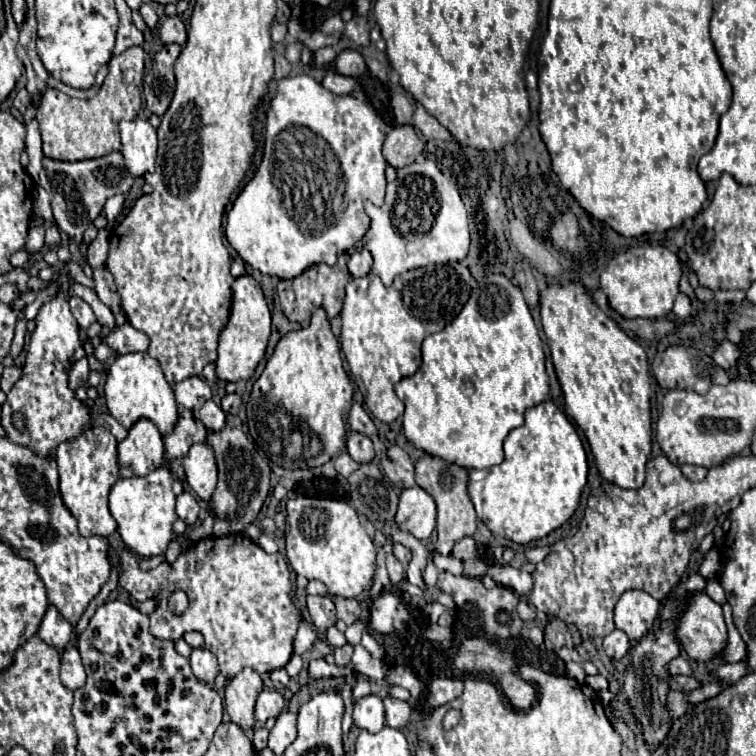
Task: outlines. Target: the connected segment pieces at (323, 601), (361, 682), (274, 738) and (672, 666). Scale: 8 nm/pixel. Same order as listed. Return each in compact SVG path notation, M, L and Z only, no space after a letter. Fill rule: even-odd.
M308 595L308 613L310 613L310 619L312 619L316 631L320 631L320 633L324 633L336 621L334 603L330 597Z
M357 674L357 683L353 689L354 702L356 702L357 699L362 697L363 692L364 692L364 696L371 693L370 683L366 676ZM355 692L358 692L358 693L355 693Z
M282 711L280 717L276 719L276 725L270 729L270 737L268 737L268 747L276 753L282 755L284 749L296 739L298 731L296 731L296 715L290 711Z
M682 657L672 659L672 661L668 663L668 671L670 671L672 675L676 675L676 673L680 673L680 675L690 675L690 673L692 673L692 671L690 671L690 663L688 663L686 659L682 659Z

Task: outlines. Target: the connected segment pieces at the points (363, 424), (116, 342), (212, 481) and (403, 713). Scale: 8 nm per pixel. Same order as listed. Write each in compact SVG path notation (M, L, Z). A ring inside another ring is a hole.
M354 403L350 413L348 413L348 425L352 431L358 431L358 433L364 433L368 437L372 437L376 433L376 427L370 419L370 415L364 411L364 407L360 403Z
M128 323L112 329L108 337L102 337L102 343L106 343L112 351L120 351L120 353L134 353L148 349L148 337L142 331L136 331Z
M192 445L188 455L182 459L184 471L186 471L186 481L194 489L194 493L208 505L212 499L212 491L216 489L218 481L218 469L216 469L216 459L214 451L208 445Z
M386 697L384 699L384 707L386 707L386 725L392 729L402 729L408 719L410 719L410 705L406 701L394 699L394 697Z

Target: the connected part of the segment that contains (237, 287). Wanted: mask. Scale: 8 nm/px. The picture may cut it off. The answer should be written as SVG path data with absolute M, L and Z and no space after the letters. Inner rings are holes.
M242 275L234 281L232 291L234 291L232 313L230 313L228 325L220 333L218 361L216 361L216 375L222 381L250 379L256 371L256 365L266 353L266 343L270 337L270 309L264 299L260 283L250 275Z

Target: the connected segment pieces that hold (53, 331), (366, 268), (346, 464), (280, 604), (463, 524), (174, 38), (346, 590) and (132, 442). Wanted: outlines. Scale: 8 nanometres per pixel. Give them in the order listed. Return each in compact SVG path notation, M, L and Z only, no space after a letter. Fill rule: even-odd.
M58 287L56 295L52 295L36 315L36 331L30 339L30 349L26 357L26 365L22 369L22 379L12 387L8 393L6 403L2 405L2 427L6 429L6 437L18 445L26 445L38 455L52 455L56 453L58 443L66 439L78 437L86 431L90 411L74 397L74 391L68 389L68 357L82 345L78 323L74 321L70 307L68 307L68 291ZM22 413L26 431L16 429L12 423L12 415Z
M358 247L352 255L350 255L350 261L348 261L348 271L352 273L352 277L364 277L370 273L372 269L372 255L366 247Z
M342 451L340 455L338 455L338 459L336 459L336 471L340 473L340 475L344 475L344 477L348 477L352 471L356 471L358 469L358 463L346 453L346 451Z
M228 533L222 537L212 535L210 541L200 539L192 547L188 547L184 553L180 553L174 563L164 561L156 569L150 569L150 571L140 569L138 559L128 549L114 549L114 553L118 555L118 563L120 563L118 585L124 591L128 591L130 597L138 603L142 603L146 599L158 601L156 609L148 615L150 631L156 639L176 641L186 631L200 631L204 635L204 647L216 655L216 659L220 663L220 673L226 679L232 679L236 673L242 671L242 667L252 667L254 671L258 671L262 675L262 673L280 669L290 661L292 641L294 641L294 635L298 629L298 617L296 617L296 607L292 605L292 599L288 595L292 591L292 585L290 585L286 557L282 553L270 555L264 549L260 549L250 537L246 537L242 533L240 535ZM172 589L186 591L186 595L190 599L190 607L182 617L172 615L166 607L166 599Z
M424 455L416 461L416 483L424 491L428 491L438 505L438 525L436 525L438 543L436 543L432 553L438 553L438 555L450 553L458 539L474 535L478 517L476 517L474 505L472 505L472 501L468 497L468 491L466 491L468 471L464 467L460 467L456 463L448 463L440 457L434 457L434 455Z
M178 15L168 17L168 19L160 25L160 29L158 29L158 39L160 39L162 45L178 43L180 47L184 47L184 43L186 43L188 37L186 37L186 27L184 27L182 19L180 19Z
M288 499L286 521L286 557L298 575L326 583L330 593L340 597L360 597L370 589L376 571L376 547L346 501Z
M138 419L126 439L118 443L120 477L148 475L164 461L164 443L158 427L150 419Z

